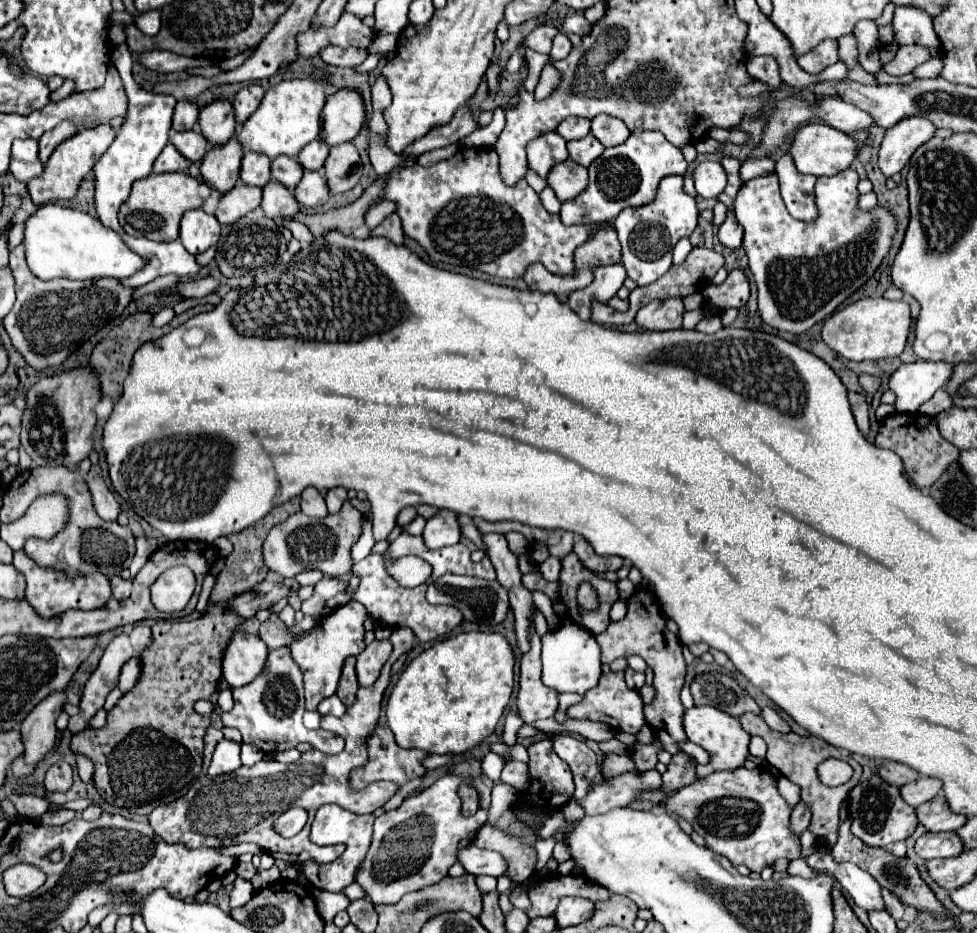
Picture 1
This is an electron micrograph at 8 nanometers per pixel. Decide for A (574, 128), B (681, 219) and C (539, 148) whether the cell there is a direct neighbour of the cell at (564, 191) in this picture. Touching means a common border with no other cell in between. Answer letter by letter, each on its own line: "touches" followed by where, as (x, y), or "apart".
A: apart
B: apart
C: touches (555, 165)

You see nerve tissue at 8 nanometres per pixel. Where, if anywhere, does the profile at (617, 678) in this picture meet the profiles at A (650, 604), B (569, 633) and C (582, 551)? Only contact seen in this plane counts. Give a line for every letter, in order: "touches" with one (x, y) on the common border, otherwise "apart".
A: touches (644, 715)
B: touches (595, 685)
C: apart

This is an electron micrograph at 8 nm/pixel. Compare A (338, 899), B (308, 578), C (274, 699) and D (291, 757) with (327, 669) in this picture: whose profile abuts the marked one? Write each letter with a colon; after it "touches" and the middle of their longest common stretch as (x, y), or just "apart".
A: apart
B: apart
C: touches (303, 674)
D: apart

